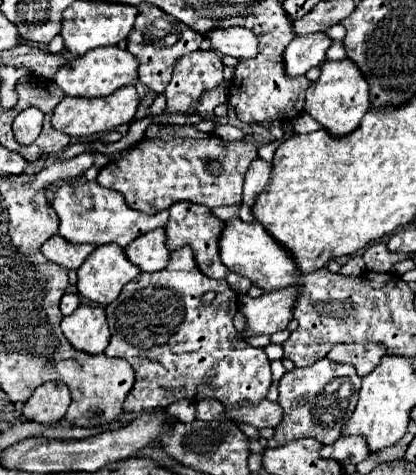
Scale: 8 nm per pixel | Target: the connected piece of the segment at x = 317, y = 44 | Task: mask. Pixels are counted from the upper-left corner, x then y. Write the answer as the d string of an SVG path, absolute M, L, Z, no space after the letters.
M309 33L309 35L297 35L291 45L287 45L285 53L285 69L289 77L305 75L307 69L321 65L325 61L325 53L331 45L331 39L327 33Z

